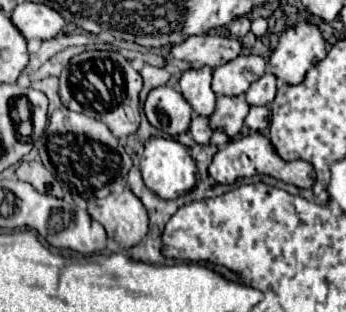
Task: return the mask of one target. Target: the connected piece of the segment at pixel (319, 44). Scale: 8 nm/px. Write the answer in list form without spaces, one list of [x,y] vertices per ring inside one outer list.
[[[301,22],[281,34],[269,58],[269,68],[279,80],[299,84],[307,70],[311,70],[325,56],[327,48],[321,30],[313,24]]]

